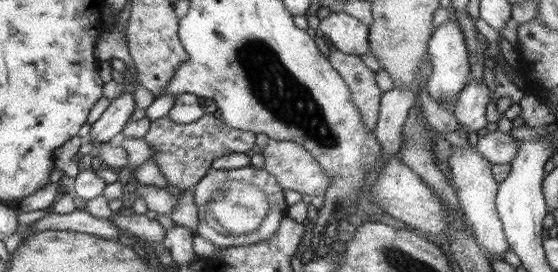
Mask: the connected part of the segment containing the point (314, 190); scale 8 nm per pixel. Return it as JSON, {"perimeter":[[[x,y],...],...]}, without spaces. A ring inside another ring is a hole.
{"perimeter":[[[269,139],[259,154],[263,156],[264,167],[262,169],[277,181],[282,190],[291,189],[300,195],[309,195],[311,198],[317,195],[324,197],[325,189],[332,183],[330,177],[320,169],[310,153],[297,143]]]}

